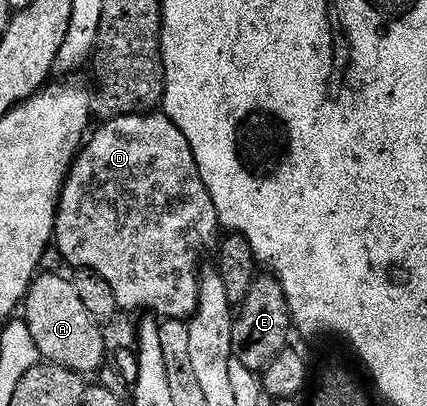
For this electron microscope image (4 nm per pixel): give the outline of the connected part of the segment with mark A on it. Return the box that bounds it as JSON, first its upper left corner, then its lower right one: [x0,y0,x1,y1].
[25,271,107,374]

